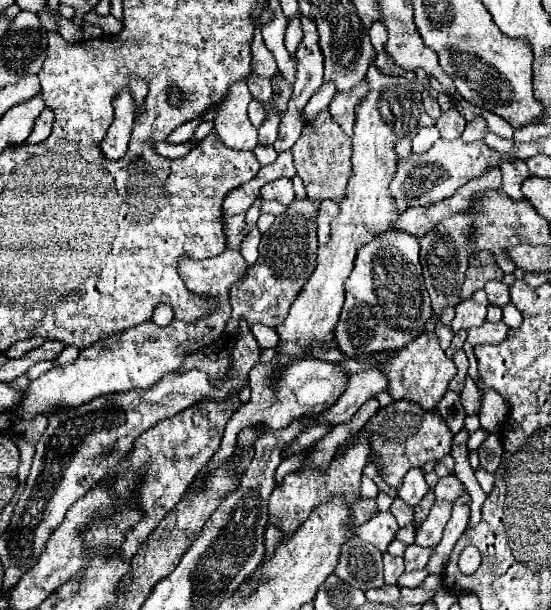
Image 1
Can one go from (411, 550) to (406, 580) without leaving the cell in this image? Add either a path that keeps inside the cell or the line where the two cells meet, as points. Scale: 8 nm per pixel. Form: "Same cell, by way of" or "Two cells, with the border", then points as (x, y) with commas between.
Two cells, with the border (405, 572), (419, 571), (420, 569), (427, 568)

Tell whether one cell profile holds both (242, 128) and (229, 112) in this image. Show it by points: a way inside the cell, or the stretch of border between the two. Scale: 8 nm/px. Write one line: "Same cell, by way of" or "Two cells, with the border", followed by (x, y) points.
Same cell, by way of (231, 127)

